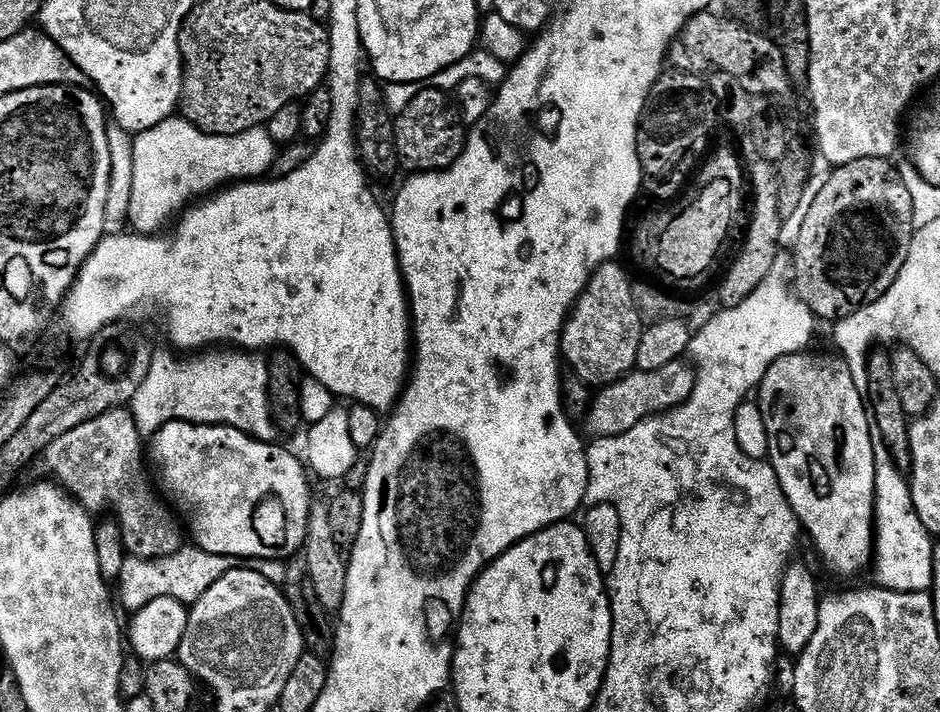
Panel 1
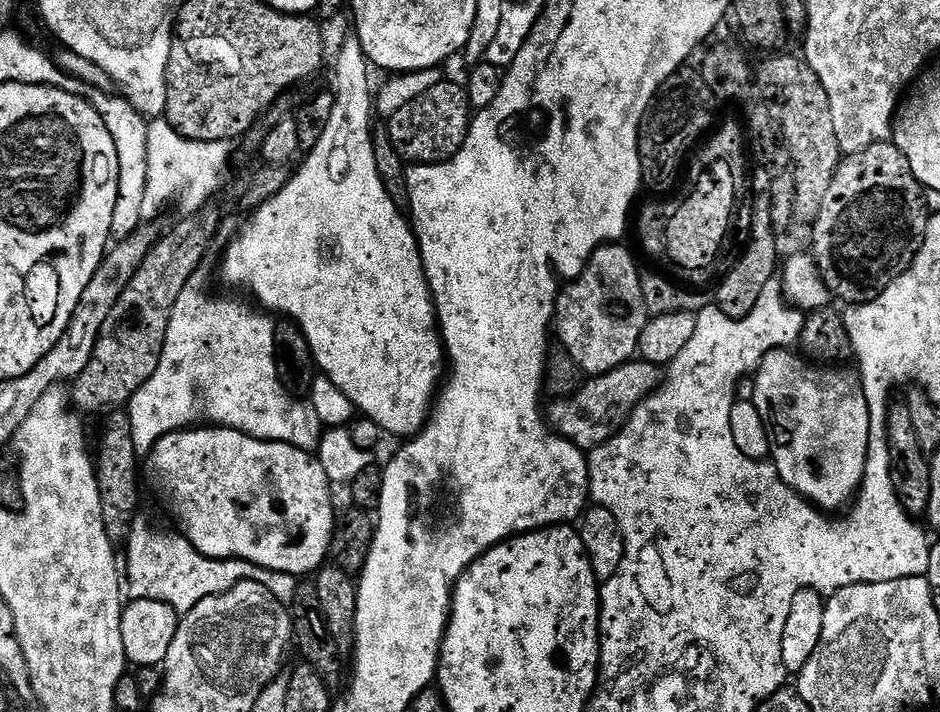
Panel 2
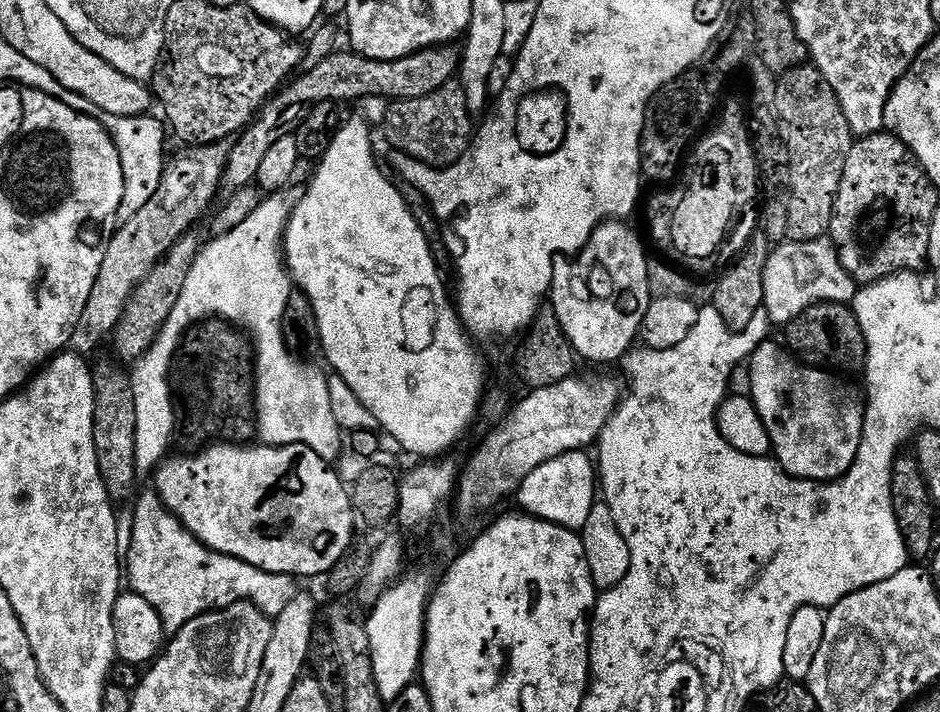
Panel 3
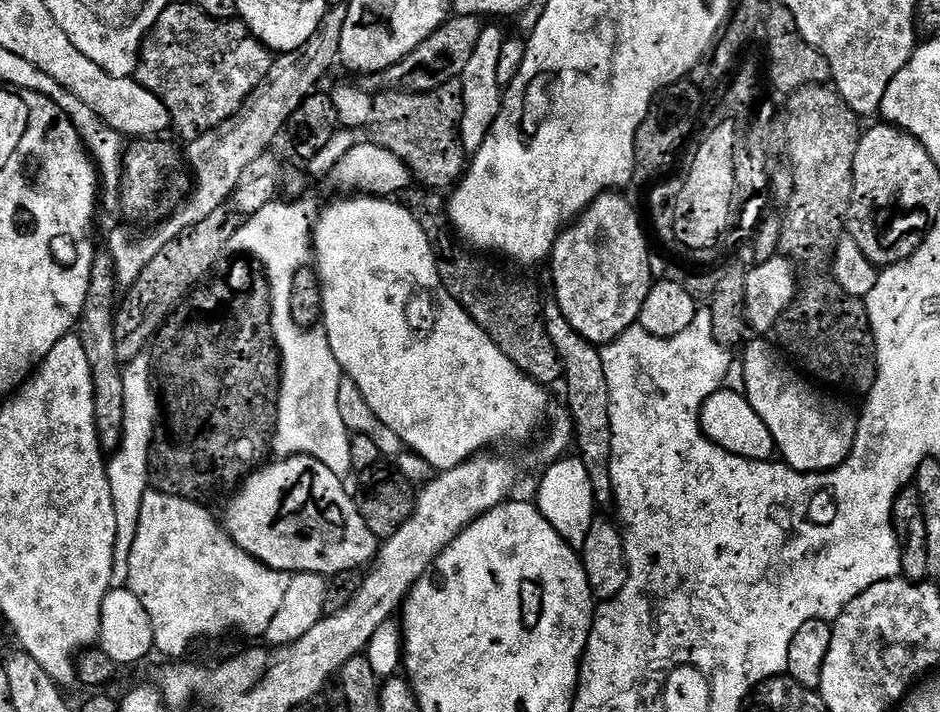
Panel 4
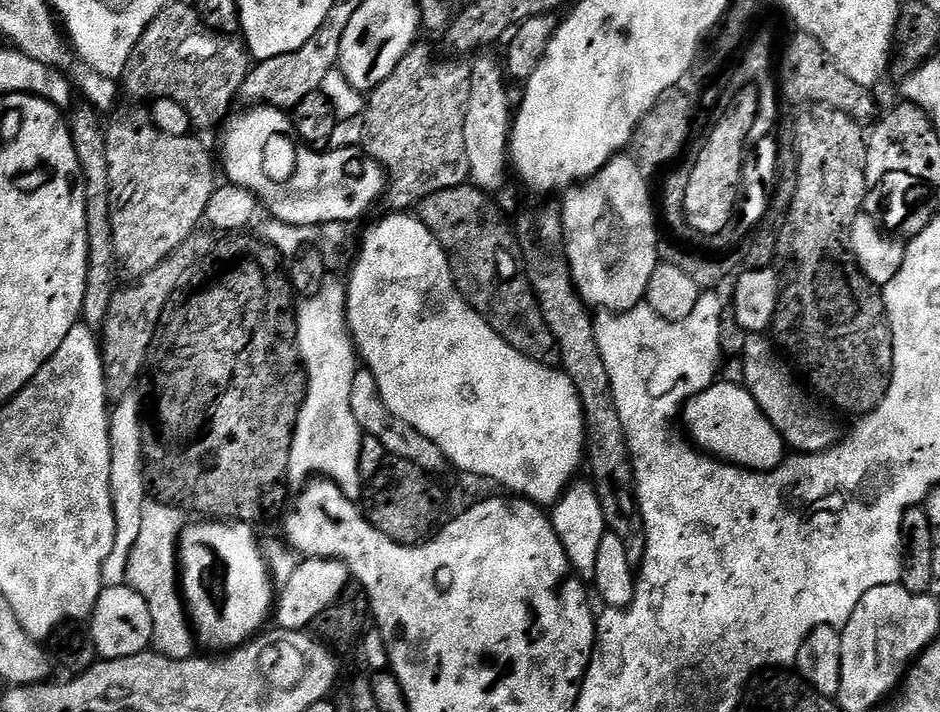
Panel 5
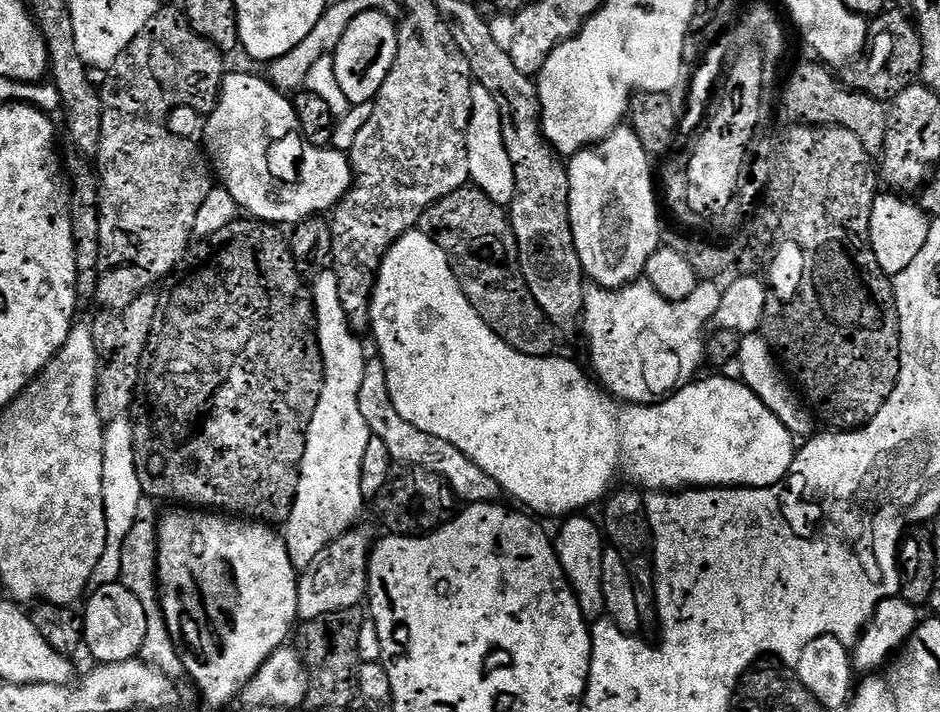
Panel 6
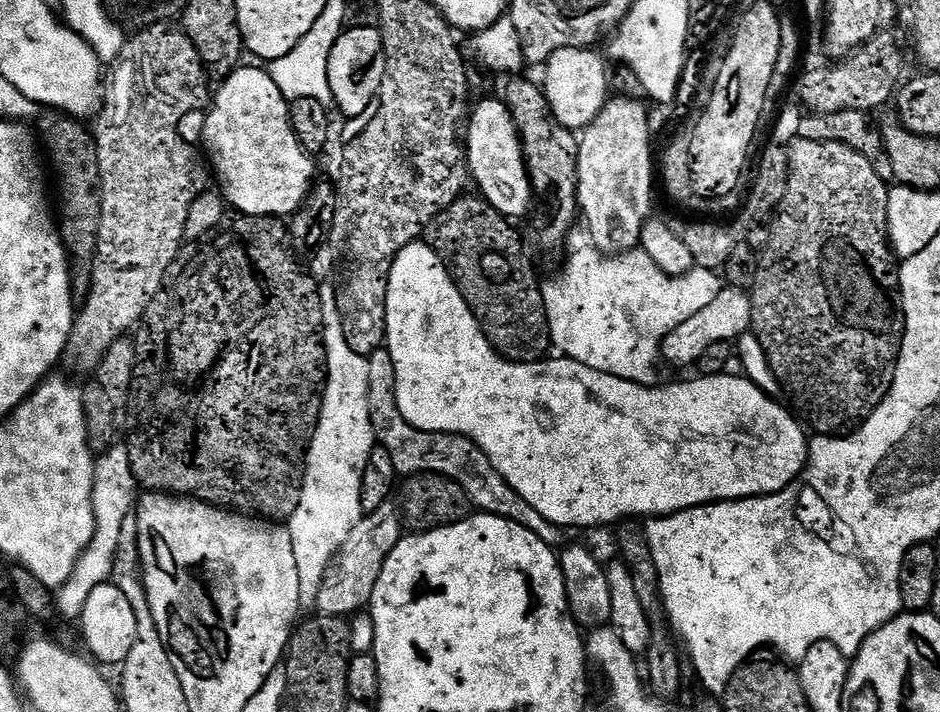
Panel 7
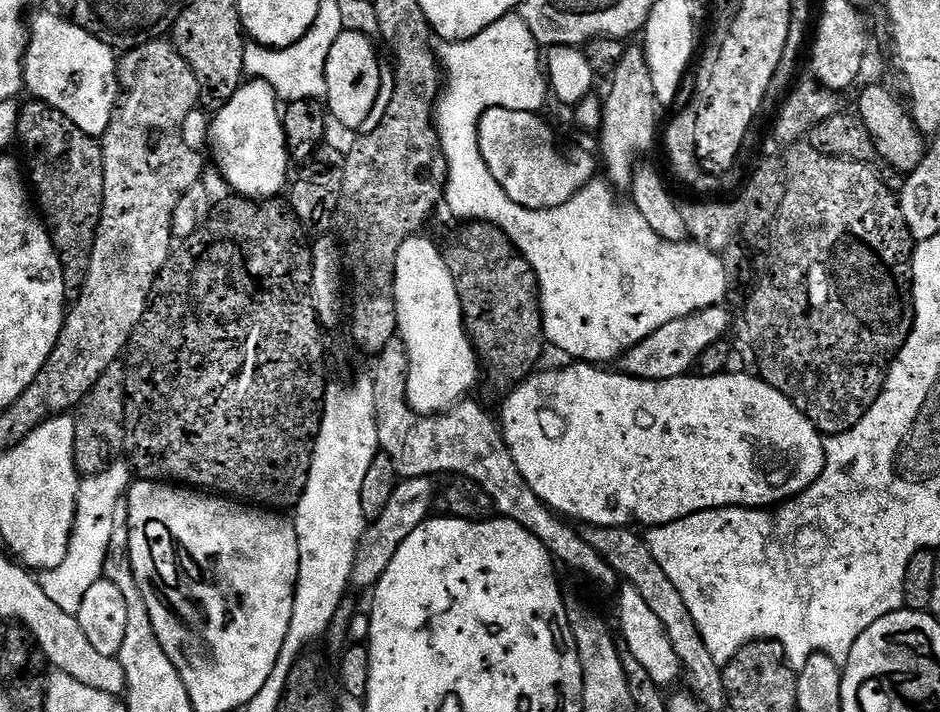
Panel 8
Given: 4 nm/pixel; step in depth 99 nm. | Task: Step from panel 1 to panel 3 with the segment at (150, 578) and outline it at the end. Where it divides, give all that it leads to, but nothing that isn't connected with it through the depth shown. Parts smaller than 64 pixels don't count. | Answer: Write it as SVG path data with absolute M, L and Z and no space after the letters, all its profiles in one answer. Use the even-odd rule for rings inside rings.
M154 490L141 491L135 497L136 509L130 512L132 518L132 541L126 561L126 580L131 591L137 592L158 614L164 623L165 633L174 634L186 626L194 618L204 612L214 612L217 608L228 608L231 604L251 602L262 609L269 618L274 618L286 610L286 606L298 594L297 581L290 576L281 576L279 572L264 572L260 568L250 566L233 556L224 556L203 544L193 532L184 527L183 522L169 512L166 505L160 501L160 496Z

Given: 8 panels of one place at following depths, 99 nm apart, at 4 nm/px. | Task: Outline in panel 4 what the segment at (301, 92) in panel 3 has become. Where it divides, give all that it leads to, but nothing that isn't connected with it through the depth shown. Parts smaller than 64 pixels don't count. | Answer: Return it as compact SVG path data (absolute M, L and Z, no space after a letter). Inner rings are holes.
M453 15L445 20L444 25L426 42L414 46L406 58L402 58L394 66L381 72L370 72L359 77L358 87L371 94L381 92L433 92L439 88L447 88L459 81L464 75L466 65L474 54L474 46L478 46L478 38L485 25L479 16ZM456 80L456 81L452 81Z

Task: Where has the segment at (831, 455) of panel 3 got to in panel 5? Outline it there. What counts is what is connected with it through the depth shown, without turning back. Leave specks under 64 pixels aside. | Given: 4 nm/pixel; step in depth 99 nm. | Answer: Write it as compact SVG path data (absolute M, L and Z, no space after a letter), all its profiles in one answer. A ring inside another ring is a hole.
M760 334L749 335L742 357L742 363L744 363L743 387L747 388L748 393L758 402L758 406L766 414L766 418L770 418L770 422L778 430L778 434L784 439L785 445L789 449L800 454L815 454L836 447L838 435L836 436L835 422L830 417L823 416L814 405L807 404L809 393L801 387L797 377L786 367L785 361L778 355L777 349L767 339L765 339L766 341L764 339L765 337Z

